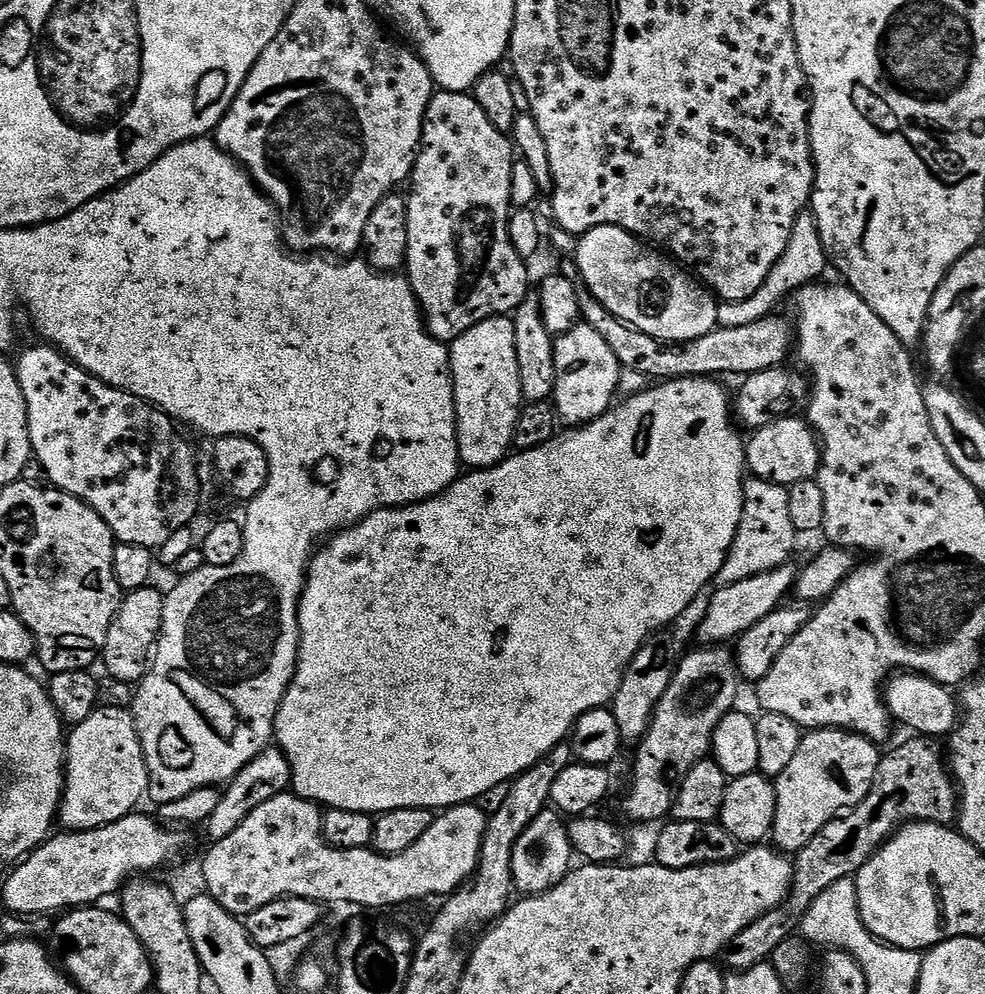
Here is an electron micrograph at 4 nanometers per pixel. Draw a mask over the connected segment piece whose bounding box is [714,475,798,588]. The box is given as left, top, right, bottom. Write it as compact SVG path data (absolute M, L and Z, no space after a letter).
M749 475L744 482L742 522L738 522L736 537L726 554L726 562L722 562L722 570L718 570L715 587L725 588L734 582L742 582L745 578L754 578L754 574L769 572L789 563L793 559L792 551L796 548L796 540L798 534L794 530L794 522L790 522L787 487Z

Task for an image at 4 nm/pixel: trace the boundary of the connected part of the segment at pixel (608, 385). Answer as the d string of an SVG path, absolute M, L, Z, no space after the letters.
M583 322L574 325L566 334L555 337L555 341L556 377L550 403L561 425L589 424L592 420L604 416L617 399L621 370L618 358L614 358L614 350L606 346L605 340Z

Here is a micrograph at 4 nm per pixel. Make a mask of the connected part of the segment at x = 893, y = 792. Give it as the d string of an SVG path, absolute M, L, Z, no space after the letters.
M924 738L908 739L912 740L898 745L893 752L885 751L881 755L880 765L874 774L874 782L866 798L862 798L862 802L858 802L858 806L852 811L837 816L825 828L818 830L818 834L814 834L814 838L810 838L810 842L806 842L806 846L800 852L795 853L792 865L792 887L789 888L784 903L779 908L772 908L766 914L762 914L754 922L750 922L750 926L746 926L734 938L730 938L730 942L726 942L726 946L720 951L718 960L729 973L745 972L754 966L771 961L774 950L778 949L779 944L792 938L799 929L802 918L806 910L810 910L814 898L818 898L818 894L822 894L822 890L826 890L834 882L847 876L855 877L861 866L905 824L927 822L951 825L957 819L958 789L941 749L939 752L932 745L935 743Z

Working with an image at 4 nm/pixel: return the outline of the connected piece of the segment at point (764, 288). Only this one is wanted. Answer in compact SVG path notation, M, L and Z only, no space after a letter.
M805 210L800 213L799 218L794 222L792 233L790 234L790 242L786 246L782 258L778 258L774 270L770 270L770 274L762 282L760 289L754 294L750 294L750 298L726 300L717 303L719 327L747 326L752 322L758 322L759 319L766 319L766 317L773 315L777 311L776 306L786 296L791 297L797 289L819 281L823 277L820 275L823 274L824 267L827 269L829 264L829 258L822 246L822 238L818 234L816 220L811 211Z

